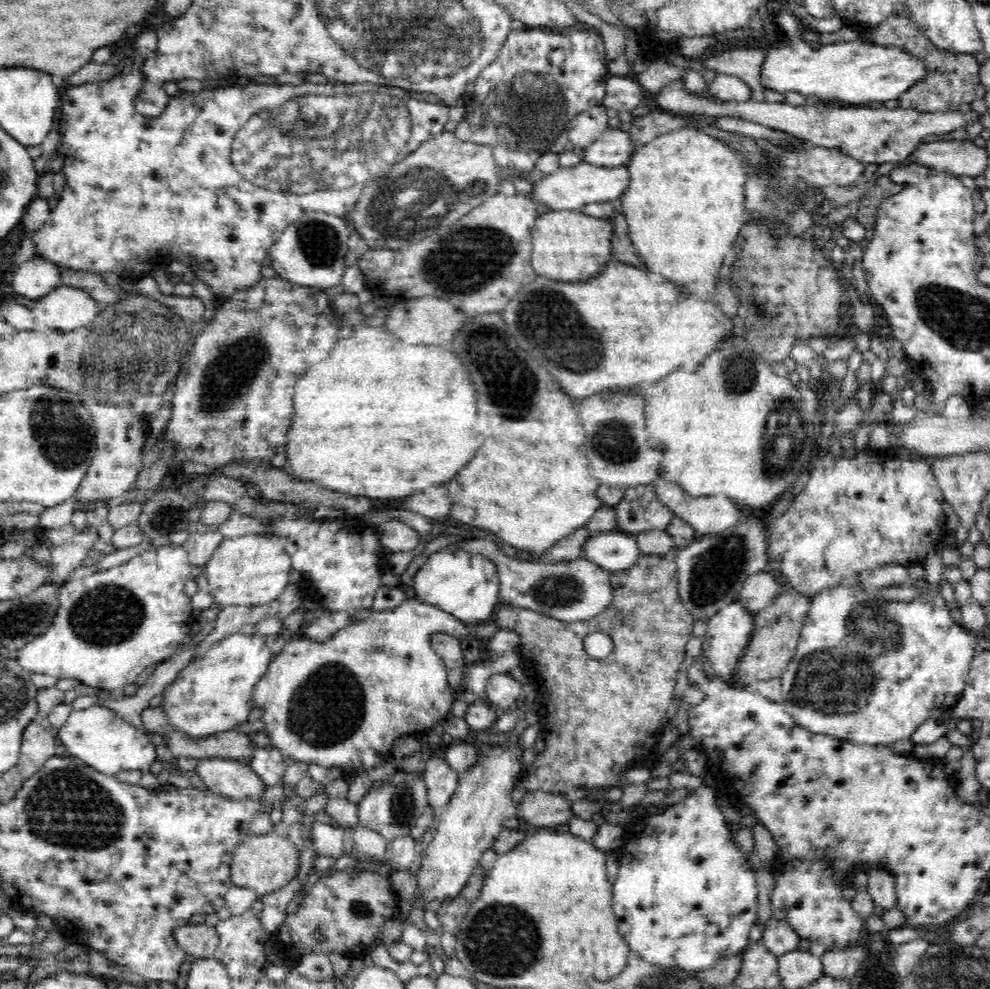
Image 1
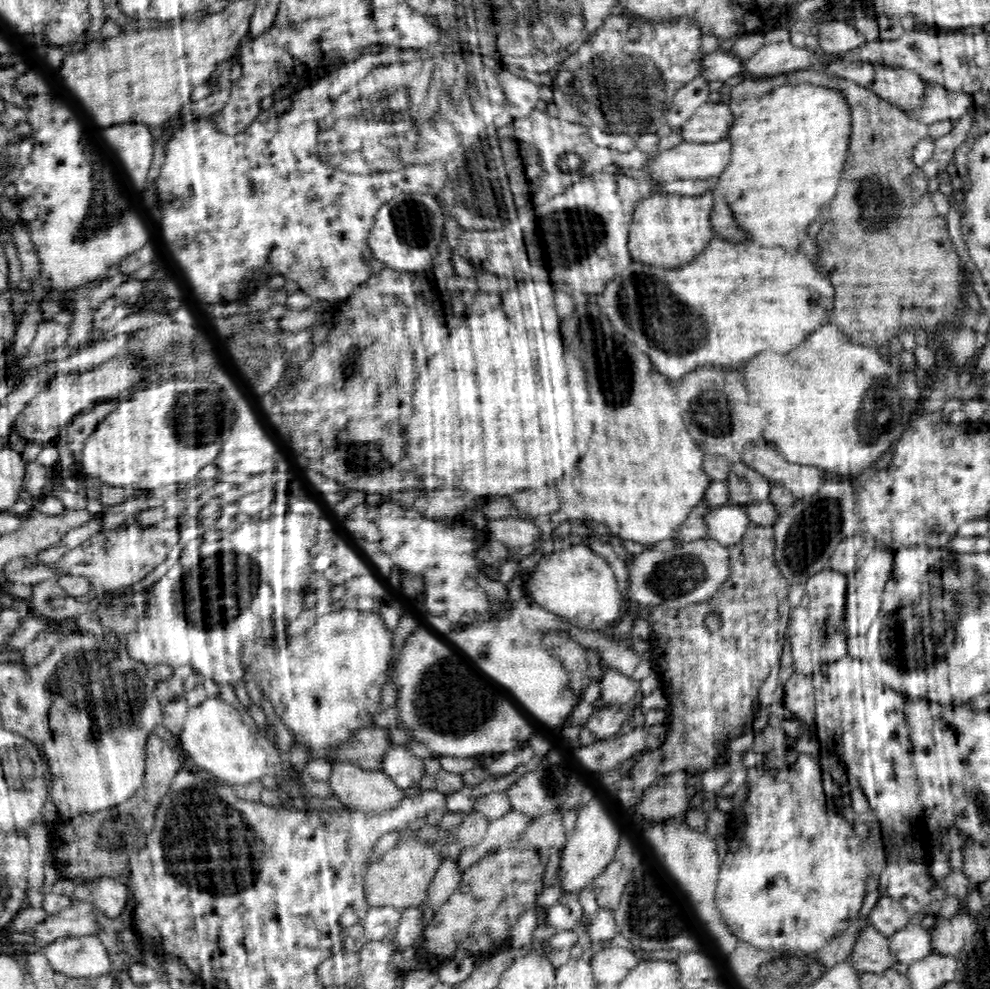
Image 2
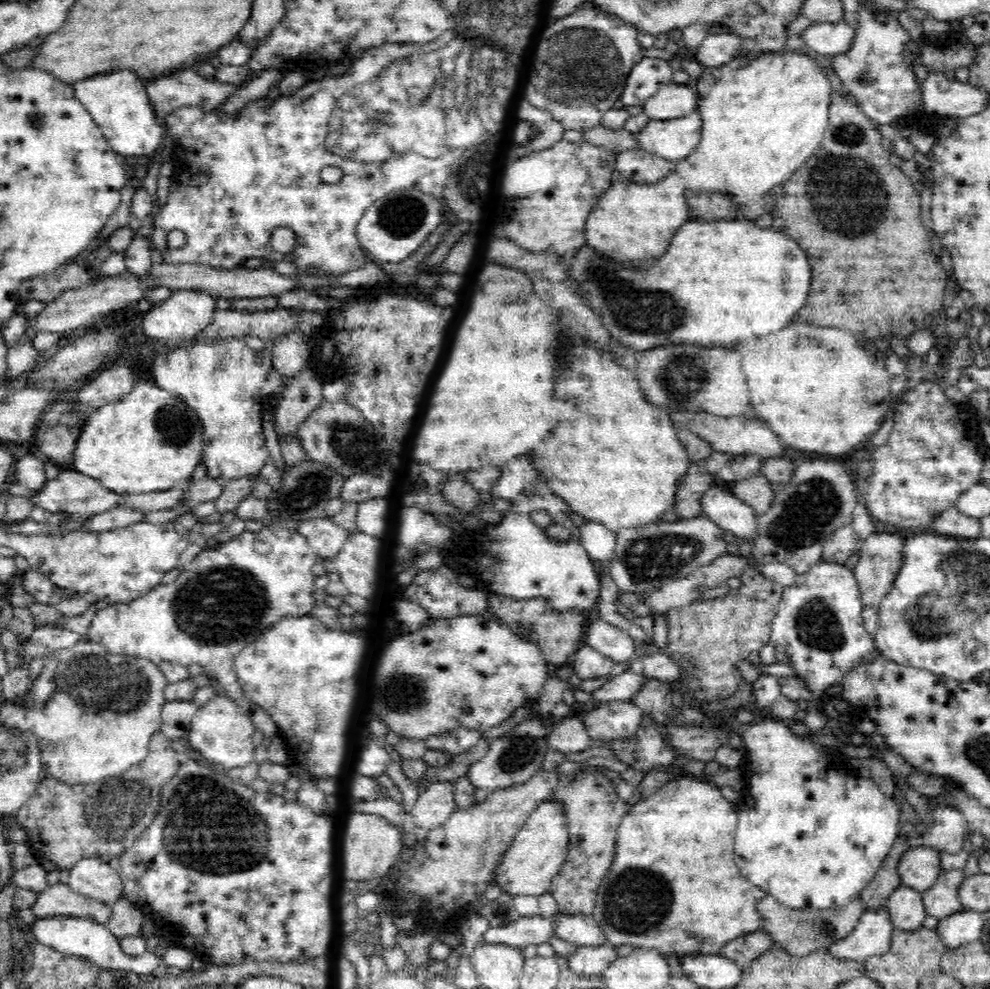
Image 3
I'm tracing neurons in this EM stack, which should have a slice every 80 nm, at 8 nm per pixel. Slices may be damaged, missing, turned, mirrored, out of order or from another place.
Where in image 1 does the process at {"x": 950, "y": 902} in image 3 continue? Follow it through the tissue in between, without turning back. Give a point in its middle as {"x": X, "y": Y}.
{"x": 800, "y": 969}

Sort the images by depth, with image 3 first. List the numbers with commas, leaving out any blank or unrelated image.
3, 2, 1

